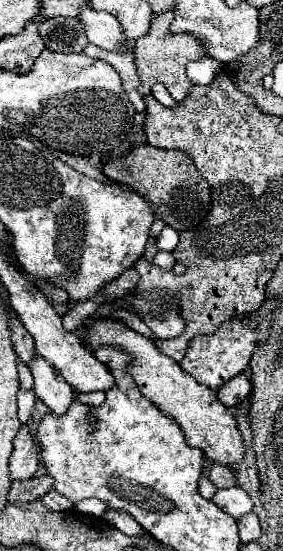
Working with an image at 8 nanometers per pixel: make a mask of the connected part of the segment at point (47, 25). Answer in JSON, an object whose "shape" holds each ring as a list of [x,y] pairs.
{"shape":[[[46,19],[38,23],[40,37],[46,43],[46,49],[60,53],[80,53],[88,45],[86,33],[78,19]]]}

